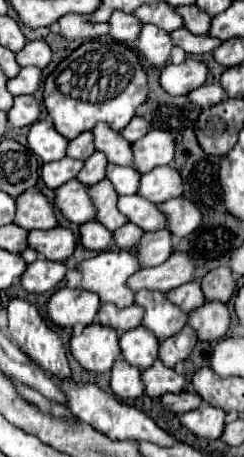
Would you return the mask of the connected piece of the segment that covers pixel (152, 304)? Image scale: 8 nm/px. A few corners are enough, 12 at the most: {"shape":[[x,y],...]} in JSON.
{"shape":[[138,291],[142,325],[158,341],[186,325],[186,313],[164,293]]}

